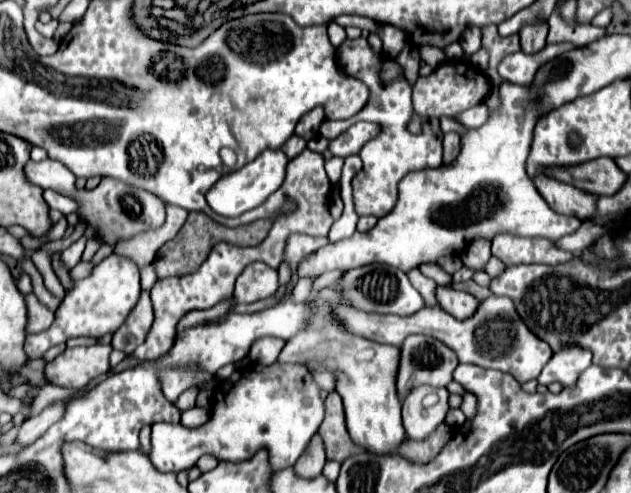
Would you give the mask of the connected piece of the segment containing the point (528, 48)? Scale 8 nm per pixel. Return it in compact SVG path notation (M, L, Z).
M536 22L536 24L526 24L520 28L520 44L522 52L540 52L546 46L546 34L548 34L548 24L546 22Z

